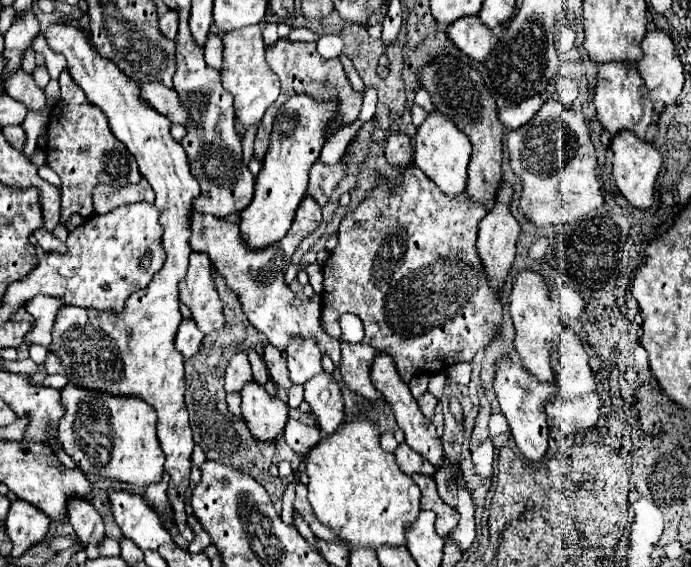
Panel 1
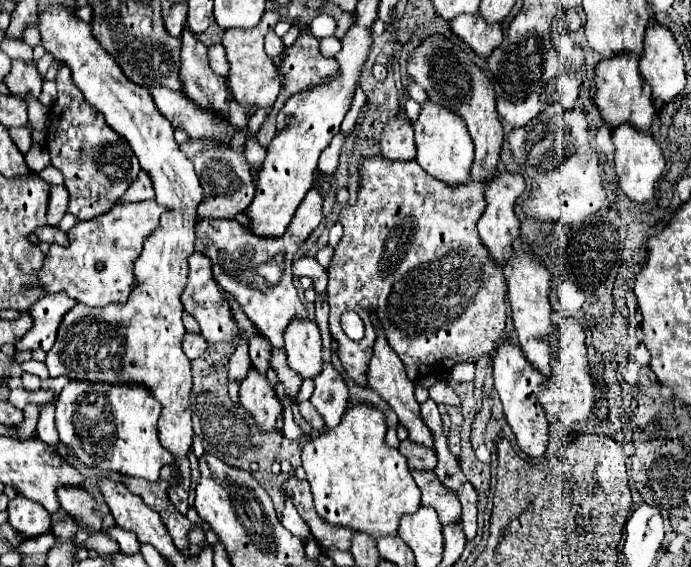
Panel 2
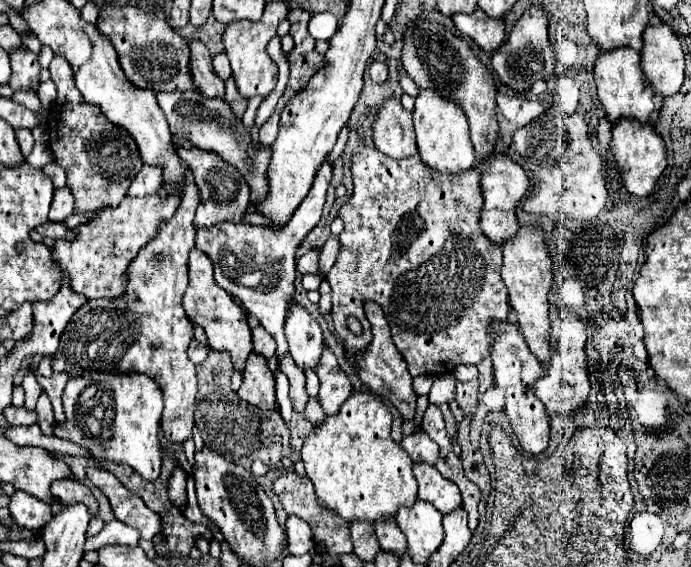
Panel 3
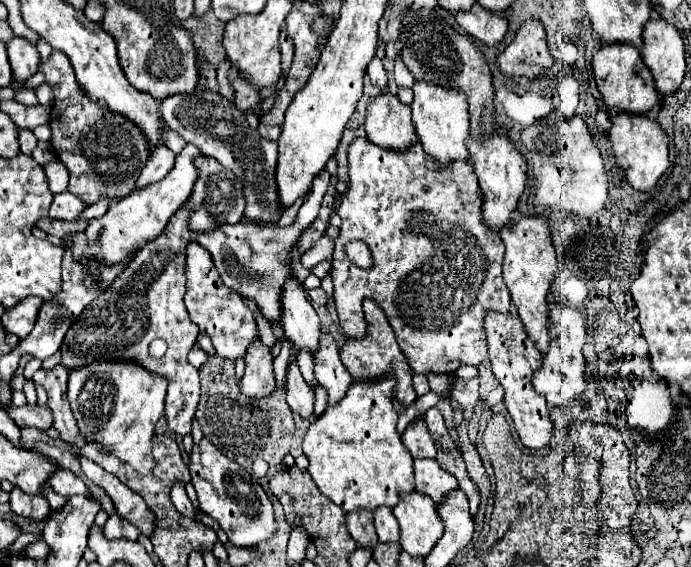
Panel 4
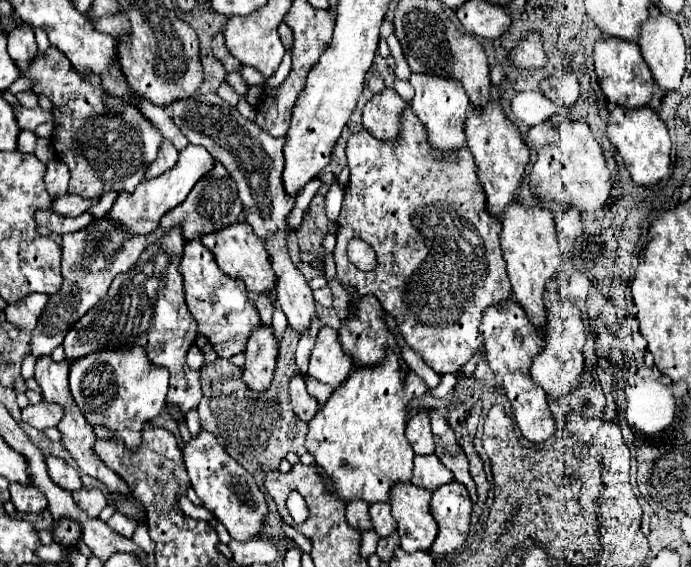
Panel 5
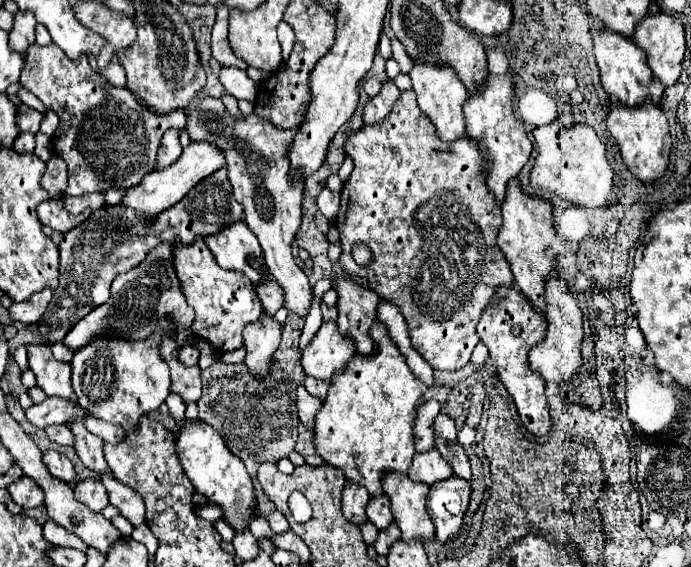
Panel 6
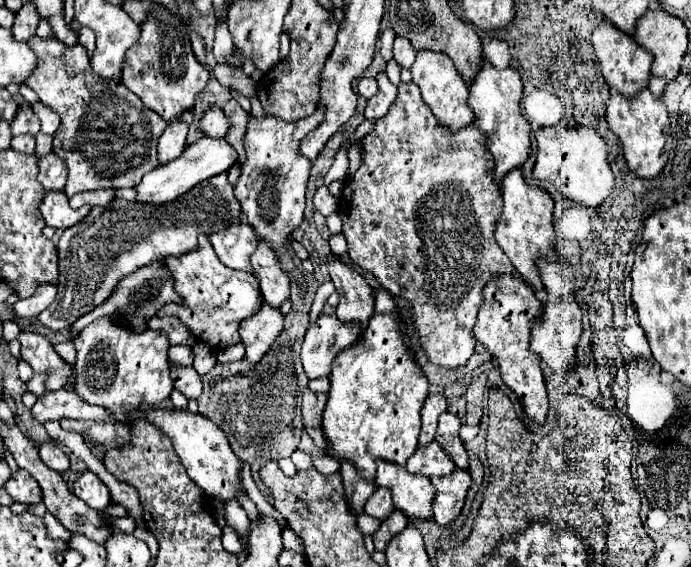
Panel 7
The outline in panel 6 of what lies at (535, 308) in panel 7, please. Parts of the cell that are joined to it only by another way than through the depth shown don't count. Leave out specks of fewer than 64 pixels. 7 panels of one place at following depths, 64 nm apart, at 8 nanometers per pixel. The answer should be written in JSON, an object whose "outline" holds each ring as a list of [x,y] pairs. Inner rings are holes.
{"outline":[[[506,286],[496,292],[496,302],[490,304],[490,312],[482,312],[478,324],[478,336],[488,346],[490,358],[496,364],[496,374],[500,382],[506,386],[508,394],[512,396],[520,422],[532,436],[544,436],[552,428],[552,418],[544,394],[546,388],[544,380],[530,368],[528,362],[530,348],[544,338],[544,328],[546,328],[544,316],[532,308],[532,304],[520,294],[520,290]]]}

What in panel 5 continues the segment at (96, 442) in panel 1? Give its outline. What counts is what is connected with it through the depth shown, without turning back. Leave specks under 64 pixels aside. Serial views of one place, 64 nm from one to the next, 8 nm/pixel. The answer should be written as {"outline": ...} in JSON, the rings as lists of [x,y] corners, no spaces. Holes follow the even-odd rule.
{"outline":[[[138,346],[120,352],[104,350],[70,364],[70,392],[92,428],[108,428],[114,432],[116,440],[120,438],[128,450],[134,452],[142,442],[142,428],[166,406],[168,370],[152,366],[144,354],[144,348]]]}

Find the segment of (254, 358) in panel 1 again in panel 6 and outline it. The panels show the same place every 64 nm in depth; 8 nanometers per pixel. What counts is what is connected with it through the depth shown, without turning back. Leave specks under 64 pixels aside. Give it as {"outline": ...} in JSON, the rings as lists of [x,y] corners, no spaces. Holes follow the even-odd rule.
{"outline":[[[262,264],[262,270],[264,270],[264,276],[266,280],[262,284],[256,286],[256,294],[262,302],[262,308],[264,308],[264,314],[268,316],[274,316],[280,308],[282,308],[282,302],[284,302],[284,296],[282,296],[282,288],[276,284],[274,276],[268,272],[268,268]]]}

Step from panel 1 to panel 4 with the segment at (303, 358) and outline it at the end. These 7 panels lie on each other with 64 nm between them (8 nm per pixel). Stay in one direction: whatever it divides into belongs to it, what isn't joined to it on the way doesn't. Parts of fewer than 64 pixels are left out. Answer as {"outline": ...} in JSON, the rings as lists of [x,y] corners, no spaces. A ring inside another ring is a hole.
{"outline":[[[290,278],[282,292],[282,326],[292,342],[294,354],[300,350],[316,354],[320,342],[320,320],[306,298],[306,290],[298,278]]]}

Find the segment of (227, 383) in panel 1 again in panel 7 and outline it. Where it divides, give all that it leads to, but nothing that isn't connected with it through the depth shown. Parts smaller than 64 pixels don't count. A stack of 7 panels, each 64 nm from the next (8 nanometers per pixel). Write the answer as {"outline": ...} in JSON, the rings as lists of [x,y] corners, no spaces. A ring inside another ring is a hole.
{"outline":[[[200,236],[198,246],[192,252],[186,252],[184,256],[172,256],[172,258],[168,256],[166,268],[172,272],[176,280],[174,288],[184,298],[184,304],[182,306],[168,304],[158,312],[158,316],[166,316],[166,314],[178,316],[196,338],[200,338],[202,342],[206,342],[216,350],[238,344],[240,322],[254,316],[262,306],[256,276],[220,264],[208,236]]]}

